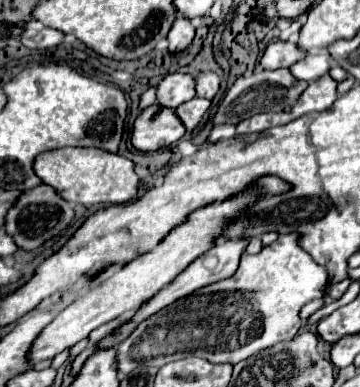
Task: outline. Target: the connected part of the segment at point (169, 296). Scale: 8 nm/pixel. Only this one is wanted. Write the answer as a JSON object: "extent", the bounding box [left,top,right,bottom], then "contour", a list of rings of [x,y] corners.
{"extent":[102,238,248,346],"contour":[[[240,238],[240,240],[224,240],[224,242],[216,244],[210,252],[202,254],[202,258],[196,258],[182,274],[178,274],[178,278],[176,278],[170,286],[166,286],[166,290],[162,290],[162,294],[158,294],[158,298],[154,298],[154,302],[146,302],[146,306],[142,306],[140,310],[136,310],[136,314],[130,318],[130,322],[122,324],[122,328],[116,330],[110,338],[104,338],[104,340],[102,340],[102,346],[116,346],[118,342],[122,342],[142,320],[146,320],[148,316],[152,316],[158,308],[164,308],[164,306],[168,306],[170,302],[174,302],[174,300],[178,300],[178,298],[184,298],[184,296],[192,294],[194,290],[198,290],[198,288],[202,288],[202,286],[208,286],[208,284],[214,284],[214,282],[218,282],[218,280],[230,278],[230,276],[236,272],[238,264],[240,264],[240,258],[242,258],[242,254],[246,252],[246,246],[248,246],[248,240],[244,240],[244,238]]]}

